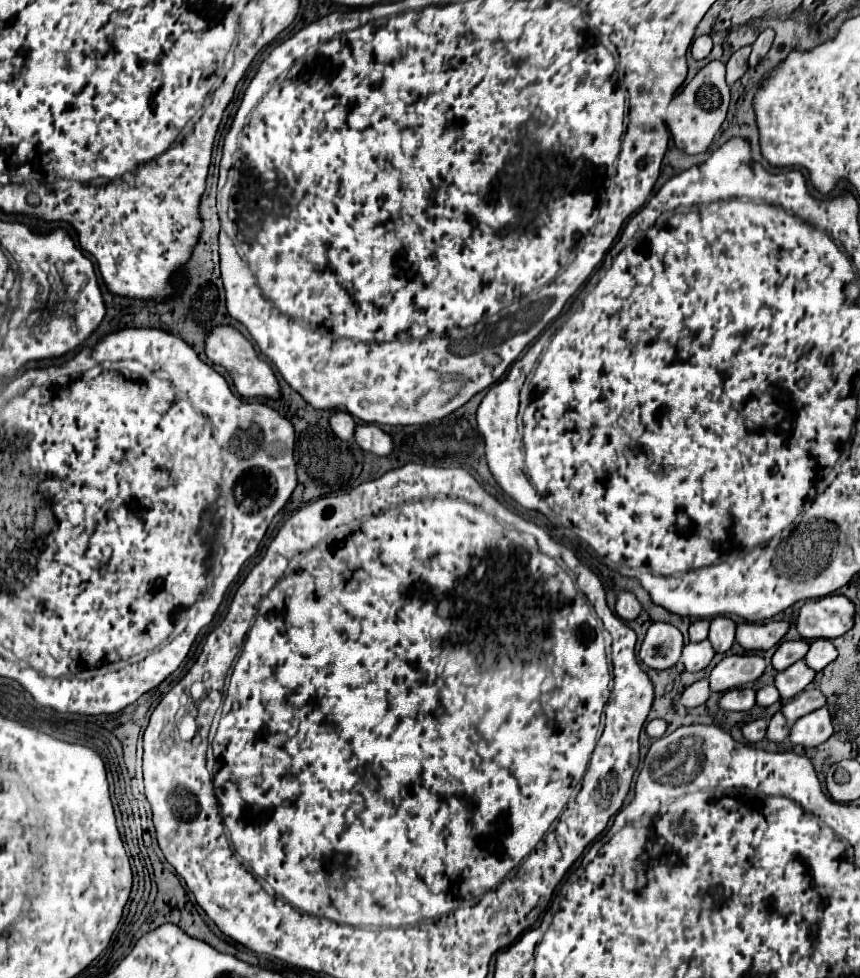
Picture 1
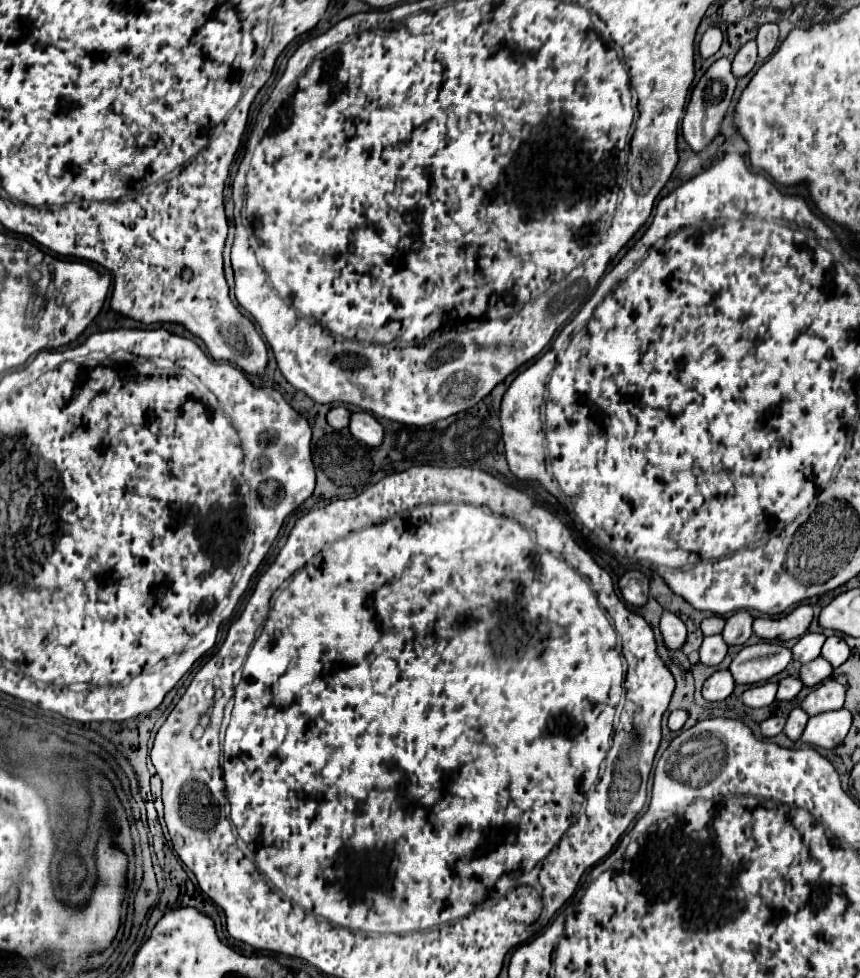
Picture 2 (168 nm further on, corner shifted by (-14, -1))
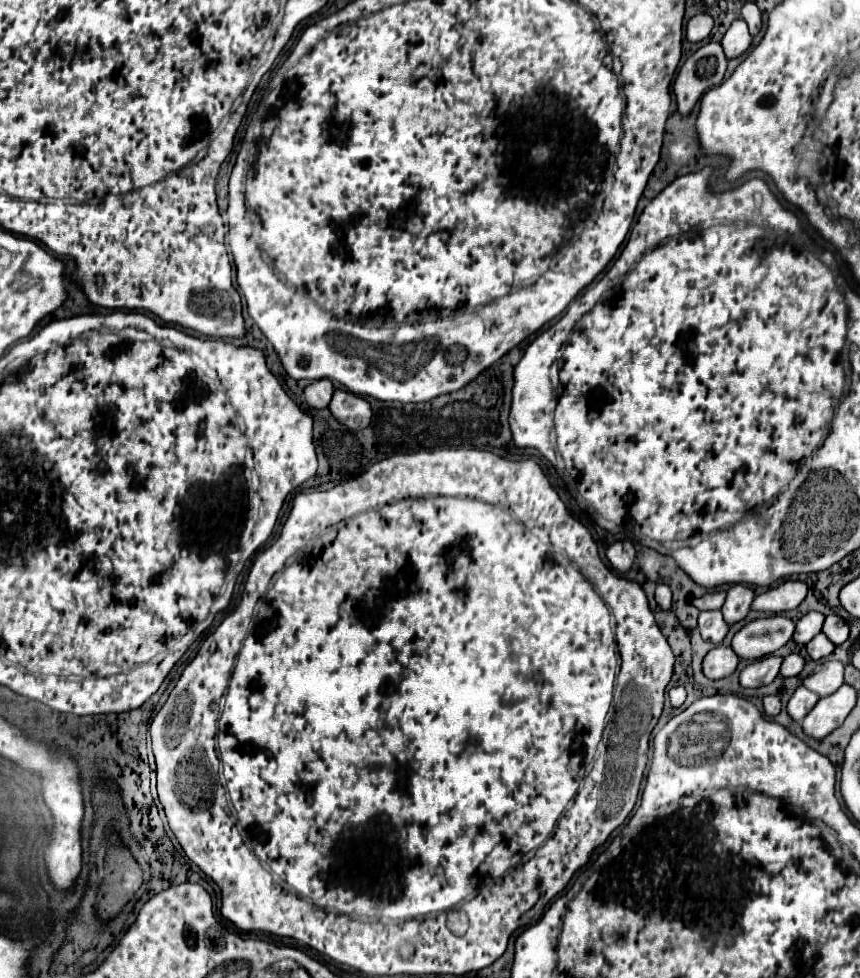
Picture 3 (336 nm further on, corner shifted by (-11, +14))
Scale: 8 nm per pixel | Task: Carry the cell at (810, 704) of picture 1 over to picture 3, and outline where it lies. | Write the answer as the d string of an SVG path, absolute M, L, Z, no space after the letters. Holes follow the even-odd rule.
M827 660L815 666L813 674L803 680L803 686L817 692L819 696L833 694L843 684L843 664L839 660Z

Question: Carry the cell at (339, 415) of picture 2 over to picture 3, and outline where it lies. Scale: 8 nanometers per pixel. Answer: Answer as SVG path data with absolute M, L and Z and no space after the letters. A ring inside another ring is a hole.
M315 380L311 382L303 394L305 394L305 402L311 406L311 408L327 408L331 396L333 396L333 384L329 380Z

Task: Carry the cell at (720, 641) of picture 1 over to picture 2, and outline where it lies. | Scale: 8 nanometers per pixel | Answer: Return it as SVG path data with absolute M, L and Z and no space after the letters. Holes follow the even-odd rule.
M738 611L726 619L722 637L726 645L744 645L752 635L752 615L748 611Z

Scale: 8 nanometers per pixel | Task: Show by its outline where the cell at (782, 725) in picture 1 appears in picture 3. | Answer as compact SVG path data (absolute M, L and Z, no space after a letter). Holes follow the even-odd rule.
M799 686L787 704L787 712L795 722L801 722L817 702L819 702L819 696L815 692L807 690L805 686Z

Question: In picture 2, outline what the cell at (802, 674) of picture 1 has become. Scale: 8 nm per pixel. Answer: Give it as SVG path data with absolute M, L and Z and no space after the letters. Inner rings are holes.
M822 657L810 661L808 665L802 665L800 669L800 681L804 683L804 687L816 687L830 675L832 675L832 665L828 665Z

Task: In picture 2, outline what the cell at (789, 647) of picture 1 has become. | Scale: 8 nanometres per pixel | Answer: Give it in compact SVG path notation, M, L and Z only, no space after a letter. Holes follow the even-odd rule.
M806 633L792 647L792 659L798 663L810 663L820 655L826 637L822 633Z

